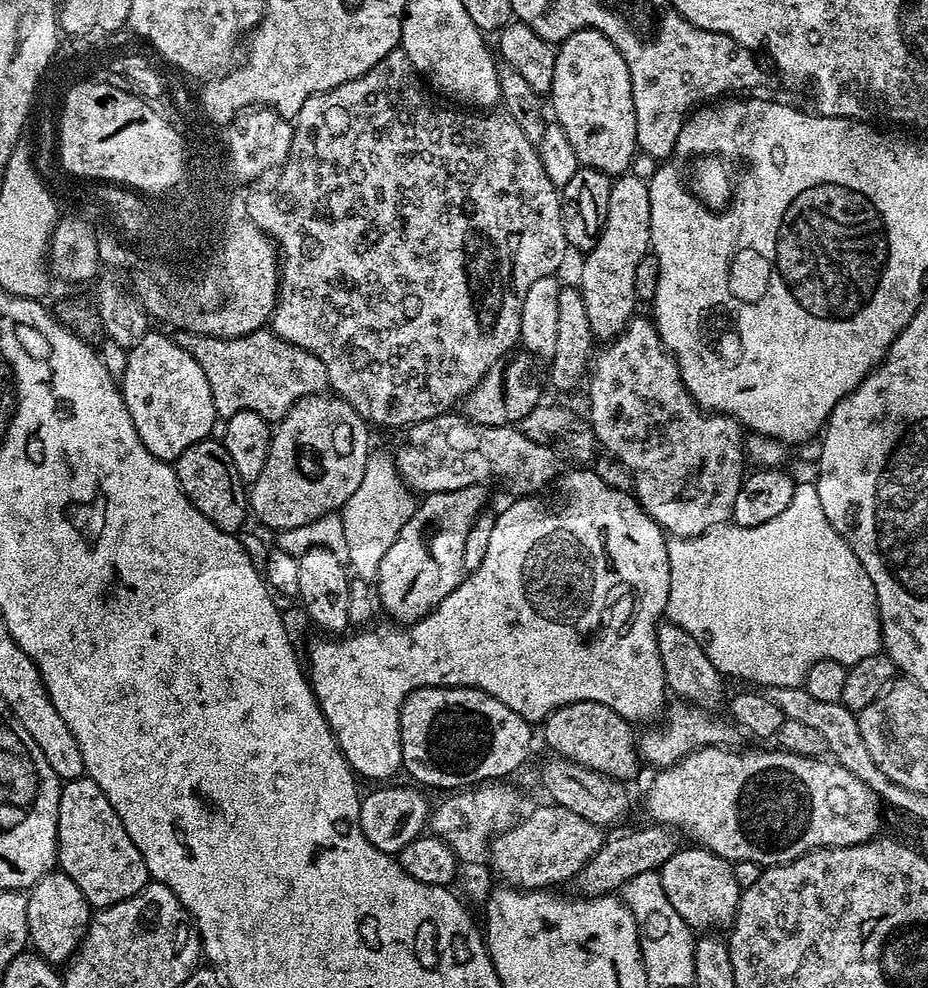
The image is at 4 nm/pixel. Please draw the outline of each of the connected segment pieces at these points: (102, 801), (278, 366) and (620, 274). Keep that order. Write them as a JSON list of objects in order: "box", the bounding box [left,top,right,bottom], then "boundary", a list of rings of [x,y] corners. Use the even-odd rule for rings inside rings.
[{"box":[56,778,150,910],"boundary":[[[87,778],[67,781],[61,787],[56,851],[59,871],[76,883],[89,905],[96,910],[129,900],[150,880],[146,862],[130,834],[126,834],[126,826],[122,826],[114,806],[110,806],[100,787]]]},{"box":[198,336,330,422],"boundary":[[[212,336],[203,337],[201,352],[198,359],[206,379],[210,384],[210,392],[213,394],[214,410],[217,417],[227,418],[238,414],[242,410],[250,410],[264,417],[269,422],[281,420],[289,410],[302,398],[324,394],[329,391],[330,385],[326,366],[318,362],[305,348],[299,348],[293,344],[289,348],[272,348],[272,398],[270,400],[252,400],[250,384],[244,386],[244,376],[248,376],[244,370],[240,372],[238,362],[234,362],[234,350],[230,348],[212,348]],[[274,356],[280,356],[280,362],[274,360]],[[284,356],[284,360],[282,360]]]},{"box":[578,174,651,341],"boundary":[[[621,174],[613,179],[604,229],[596,245],[584,257],[585,266],[578,287],[582,301],[586,304],[590,330],[597,341],[615,340],[631,322],[638,307],[634,294],[634,274],[638,271],[638,262],[642,262],[642,258],[650,251],[651,243],[648,182],[631,174]]]}]

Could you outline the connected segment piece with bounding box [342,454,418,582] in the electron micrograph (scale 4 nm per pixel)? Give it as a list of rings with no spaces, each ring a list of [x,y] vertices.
[[[369,455],[362,482],[358,490],[350,494],[342,509],[348,547],[347,563],[357,577],[367,582],[375,581],[378,566],[382,566],[382,558],[386,558],[386,550],[394,546],[394,538],[398,538],[398,530],[406,526],[410,514],[414,514],[417,503],[417,497],[412,489],[398,474],[395,459],[391,455]]]

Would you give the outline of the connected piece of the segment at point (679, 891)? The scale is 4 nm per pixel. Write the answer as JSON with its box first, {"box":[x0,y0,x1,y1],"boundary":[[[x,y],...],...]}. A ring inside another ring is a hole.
{"box":[658,846,741,930],"boundary":[[[684,846],[658,870],[662,890],[670,898],[670,906],[682,914],[682,918],[693,930],[720,930],[720,927],[731,925],[736,918],[741,888],[734,882],[732,864],[715,856],[708,848]]]}

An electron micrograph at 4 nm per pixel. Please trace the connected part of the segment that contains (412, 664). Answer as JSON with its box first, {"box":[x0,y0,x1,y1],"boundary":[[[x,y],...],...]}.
{"box":[306,466,670,782],"boundary":[[[580,466],[572,471],[576,472],[565,471],[559,477],[553,496],[544,494],[513,499],[512,505],[504,513],[496,516],[486,558],[482,558],[482,566],[467,573],[459,586],[430,615],[411,625],[407,629],[408,636],[404,636],[405,629],[400,626],[388,626],[392,628],[372,626],[367,630],[357,631],[355,633],[357,636],[348,634],[343,638],[320,638],[324,640],[313,642],[312,649],[308,652],[308,660],[306,656],[312,692],[316,695],[316,701],[319,702],[322,714],[332,728],[336,741],[340,743],[342,754],[347,758],[357,777],[364,779],[365,776],[368,780],[376,780],[372,782],[388,782],[396,771],[398,773],[401,771],[400,707],[404,705],[404,699],[419,688],[480,688],[486,694],[498,698],[498,702],[510,706],[514,714],[529,722],[543,722],[560,707],[587,700],[602,703],[603,706],[616,711],[626,721],[635,722],[637,725],[638,723],[647,725],[665,711],[666,685],[662,674],[662,658],[658,658],[656,626],[665,615],[670,594],[670,562],[666,533],[656,521],[648,517],[635,495],[629,494],[623,488],[606,486],[606,482],[602,482],[602,478],[598,478],[598,474],[591,467]]]}

